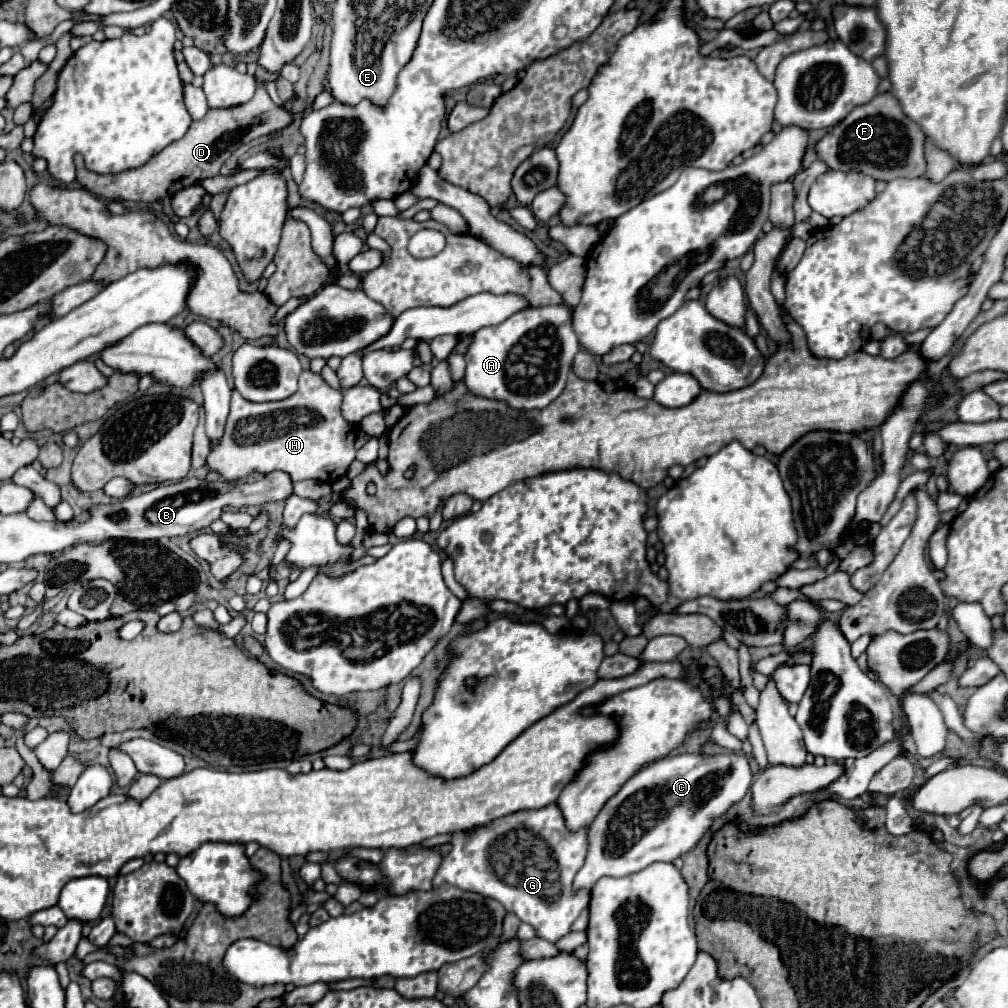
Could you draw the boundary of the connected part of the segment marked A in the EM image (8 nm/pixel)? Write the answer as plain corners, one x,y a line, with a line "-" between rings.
569,306
527,308
499,326
481,328
473,334
473,344
465,354
465,384
473,394
503,400
511,408
545,408
565,388
573,356
579,350
581,346
573,332

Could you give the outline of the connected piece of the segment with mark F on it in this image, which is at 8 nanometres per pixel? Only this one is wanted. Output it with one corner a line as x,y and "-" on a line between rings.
877,94
869,104
853,108
845,120
841,120
819,144
817,144
817,154
819,158
831,168
831,170
843,170
843,172
863,172
875,180
895,180
899,176
903,178
919,178
925,174
925,154
923,154
923,144
925,144
925,134
921,128
909,120
903,110
899,100
891,94

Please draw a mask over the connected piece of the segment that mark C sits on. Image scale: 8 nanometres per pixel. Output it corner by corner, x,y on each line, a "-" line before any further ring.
681,754
661,758
647,768
639,770
633,778
629,778
615,796
607,800
601,812
595,816
589,826
587,840
587,858
583,868
577,872
573,880
573,890
593,890
593,884
603,876
629,876
653,862
673,862
675,858
687,854
701,836
709,830
715,818
723,816
735,802
739,802
753,782
753,774
749,770
747,758
743,754
733,756
703,756
703,754

